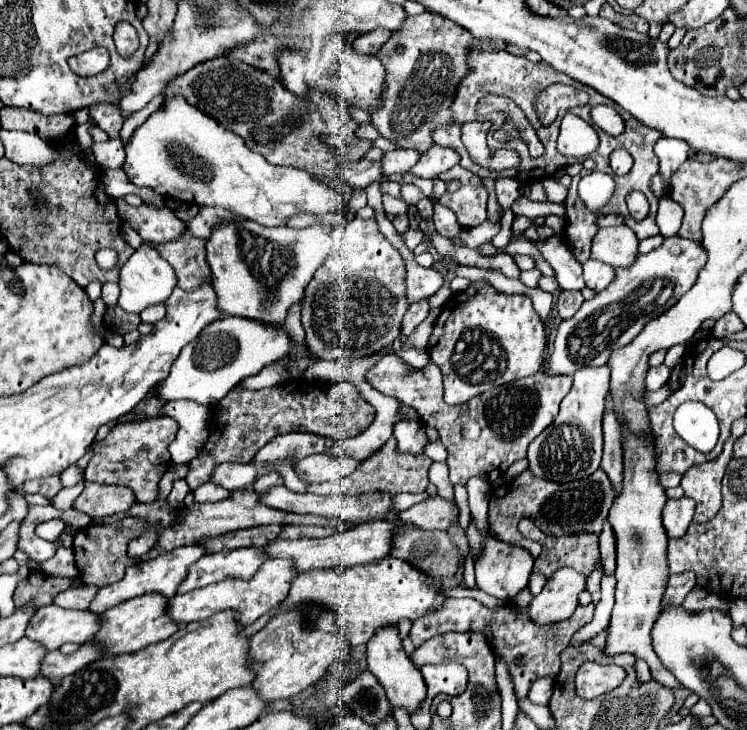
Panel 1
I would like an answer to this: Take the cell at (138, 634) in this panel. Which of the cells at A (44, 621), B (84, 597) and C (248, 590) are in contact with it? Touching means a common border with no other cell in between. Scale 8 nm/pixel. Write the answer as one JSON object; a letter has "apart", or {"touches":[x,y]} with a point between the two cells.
{"A":{"touches":[99,627]},"B":"apart","C":{"touches":[169,615]}}

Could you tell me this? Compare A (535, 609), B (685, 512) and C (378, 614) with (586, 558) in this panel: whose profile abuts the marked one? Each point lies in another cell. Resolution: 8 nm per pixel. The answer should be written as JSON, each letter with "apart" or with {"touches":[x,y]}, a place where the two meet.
{"A":{"touches":[568,567]},"B":"apart","C":"apart"}

